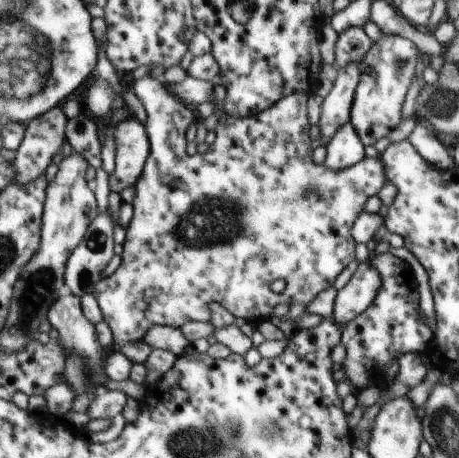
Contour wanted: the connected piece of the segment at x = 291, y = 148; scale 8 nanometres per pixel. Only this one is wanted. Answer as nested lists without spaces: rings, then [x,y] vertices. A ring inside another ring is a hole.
[[[146,76],[134,80],[133,87],[130,89],[138,96],[147,112],[146,131],[151,141],[151,154],[135,184],[136,194],[133,200],[134,214],[126,227],[126,238],[123,243],[122,261],[114,274],[104,277],[96,284],[93,295],[100,307],[103,320],[108,324],[113,334],[114,348],[118,349],[126,343],[142,341],[144,335],[154,325],[168,325],[171,327],[182,328],[188,321],[208,322],[211,319],[211,312],[208,309],[210,302],[218,302],[235,318],[244,318],[252,325],[259,324],[261,321],[269,320],[272,310],[276,304],[287,302],[288,304],[301,302],[305,306],[310,304],[323,290],[333,286],[336,276],[355,259],[356,242],[351,230],[356,218],[365,210],[368,198],[377,195],[380,189],[388,182],[385,173],[385,166],[380,155],[364,157],[358,164],[342,169],[331,171],[323,164],[316,165],[312,161],[313,149],[310,147],[310,121],[308,120],[307,102],[309,95],[306,93],[290,93],[287,97],[281,98],[269,109],[259,112],[256,116],[249,117],[226,117],[219,118],[215,134],[216,139],[206,151],[206,153],[196,153],[194,156],[186,154],[186,130],[194,122],[194,107],[185,103],[177,97],[164,82]],[[274,280],[284,280],[285,288],[280,293],[272,291],[270,284]]]

